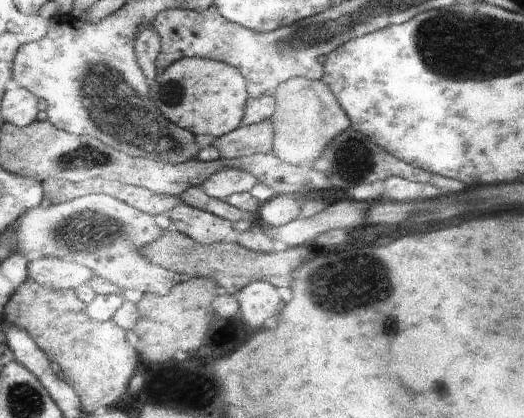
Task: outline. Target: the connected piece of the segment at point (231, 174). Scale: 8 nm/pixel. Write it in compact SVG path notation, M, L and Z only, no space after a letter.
M227 168L227 170L221 170L217 174L213 174L205 184L203 184L203 190L213 196L213 198L221 198L225 200L227 196L231 194L237 194L241 192L249 192L253 186L257 184L255 176L253 174L247 174L243 170L235 170L235 168Z

